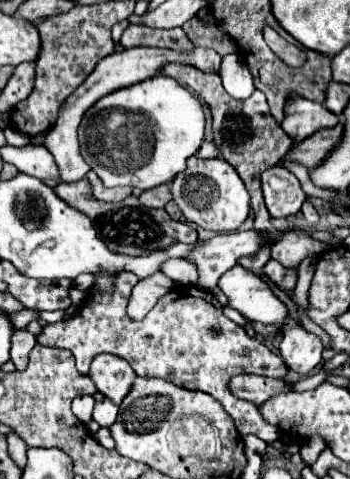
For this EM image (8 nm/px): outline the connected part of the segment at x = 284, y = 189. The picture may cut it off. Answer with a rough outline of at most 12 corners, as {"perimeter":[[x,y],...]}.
{"perimeter":[[281,165],[261,173],[271,217],[301,211],[305,193]]}

